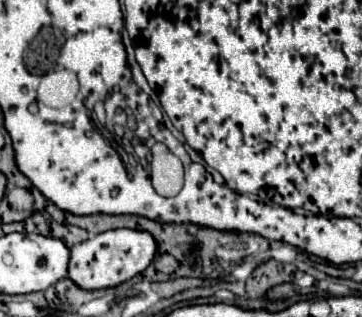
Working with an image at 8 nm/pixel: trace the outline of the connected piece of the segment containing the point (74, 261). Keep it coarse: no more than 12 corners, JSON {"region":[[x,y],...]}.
{"region":[[111,229],[71,247],[69,279],[117,287],[157,253],[149,231]]}

